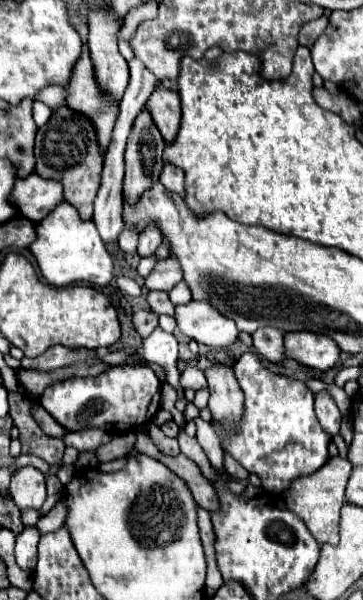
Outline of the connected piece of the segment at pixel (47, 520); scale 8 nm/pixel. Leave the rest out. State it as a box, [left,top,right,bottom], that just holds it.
[36,493,68,533]

